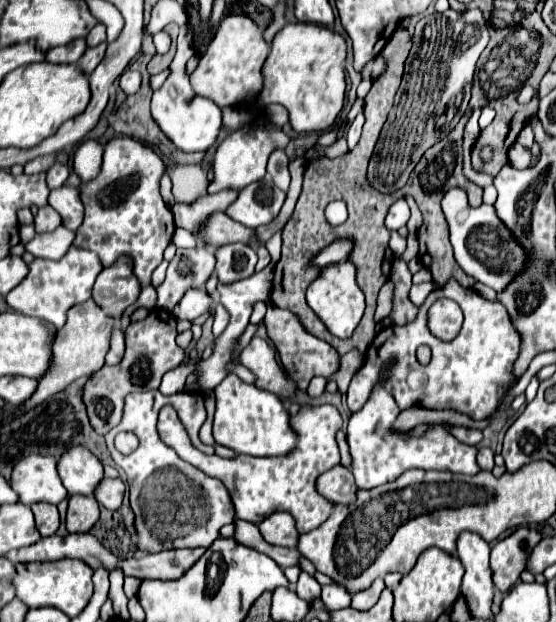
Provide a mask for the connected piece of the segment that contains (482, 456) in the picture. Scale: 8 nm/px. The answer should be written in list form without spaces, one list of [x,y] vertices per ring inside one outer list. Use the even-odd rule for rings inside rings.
[[[481,447],[477,453],[477,463],[483,471],[491,471],[493,469],[493,451],[489,447]]]

